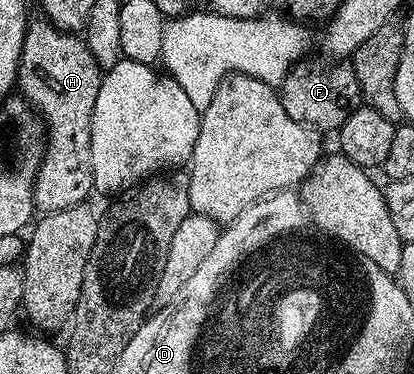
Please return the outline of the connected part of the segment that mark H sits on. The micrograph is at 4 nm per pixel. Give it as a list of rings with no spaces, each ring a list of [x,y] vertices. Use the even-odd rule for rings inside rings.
[[[44,17],[28,20],[21,60],[17,63],[16,86],[19,91],[21,87],[20,94],[33,104],[37,114],[41,116],[47,132],[45,162],[41,164],[33,190],[34,204],[42,212],[71,209],[75,205],[86,202],[90,198],[88,195],[94,194],[91,145],[95,141],[95,116],[102,78],[103,69],[95,61],[91,49],[80,34],[61,31]]]

